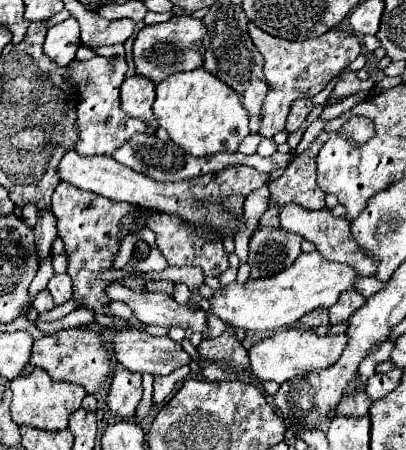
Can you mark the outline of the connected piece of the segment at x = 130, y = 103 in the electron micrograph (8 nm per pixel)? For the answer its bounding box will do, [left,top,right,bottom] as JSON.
[120,75,158,131]

